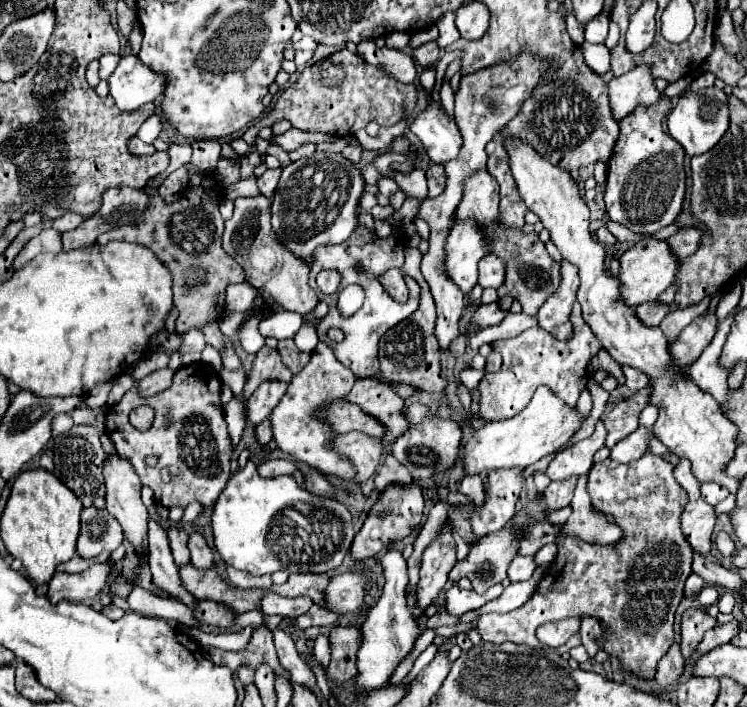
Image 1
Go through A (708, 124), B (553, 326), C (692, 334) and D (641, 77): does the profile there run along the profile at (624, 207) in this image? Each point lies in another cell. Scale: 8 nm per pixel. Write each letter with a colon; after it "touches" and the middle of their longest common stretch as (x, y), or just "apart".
A: touches (672, 136)
B: apart
C: apart
D: touches (640, 107)

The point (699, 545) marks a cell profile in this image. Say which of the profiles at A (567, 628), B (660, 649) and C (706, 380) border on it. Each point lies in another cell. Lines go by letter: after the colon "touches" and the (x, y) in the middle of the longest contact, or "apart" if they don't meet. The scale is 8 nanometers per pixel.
A: apart
B: touches (681, 530)
C: apart

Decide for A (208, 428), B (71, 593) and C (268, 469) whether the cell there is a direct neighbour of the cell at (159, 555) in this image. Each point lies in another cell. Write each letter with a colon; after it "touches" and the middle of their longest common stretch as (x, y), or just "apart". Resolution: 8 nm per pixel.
A: touches (152, 490)
B: apart
C: apart

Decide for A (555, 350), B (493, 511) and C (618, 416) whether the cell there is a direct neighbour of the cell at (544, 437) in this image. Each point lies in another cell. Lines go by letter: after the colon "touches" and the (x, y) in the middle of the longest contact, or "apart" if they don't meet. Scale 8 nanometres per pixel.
A: touches (530, 401)
B: touches (506, 468)
C: apart

